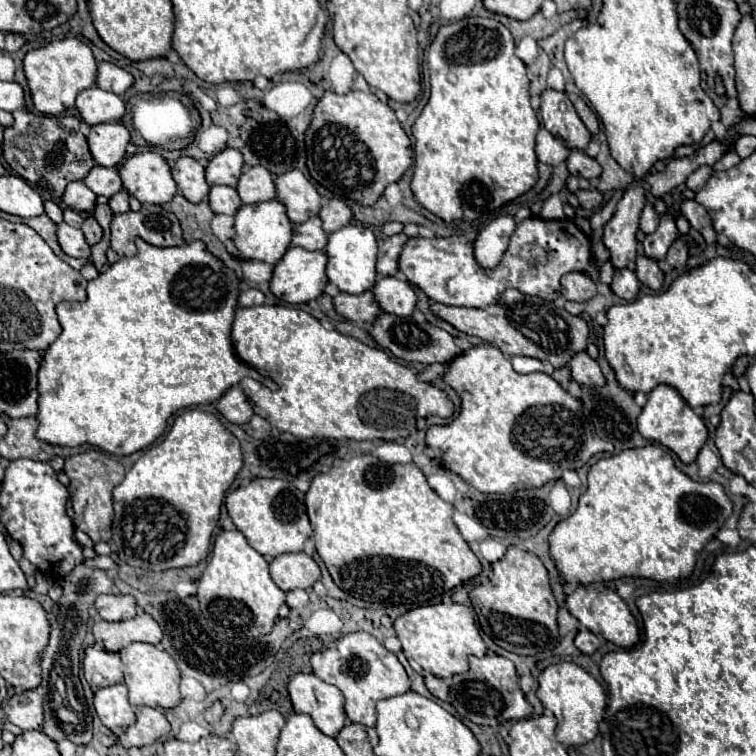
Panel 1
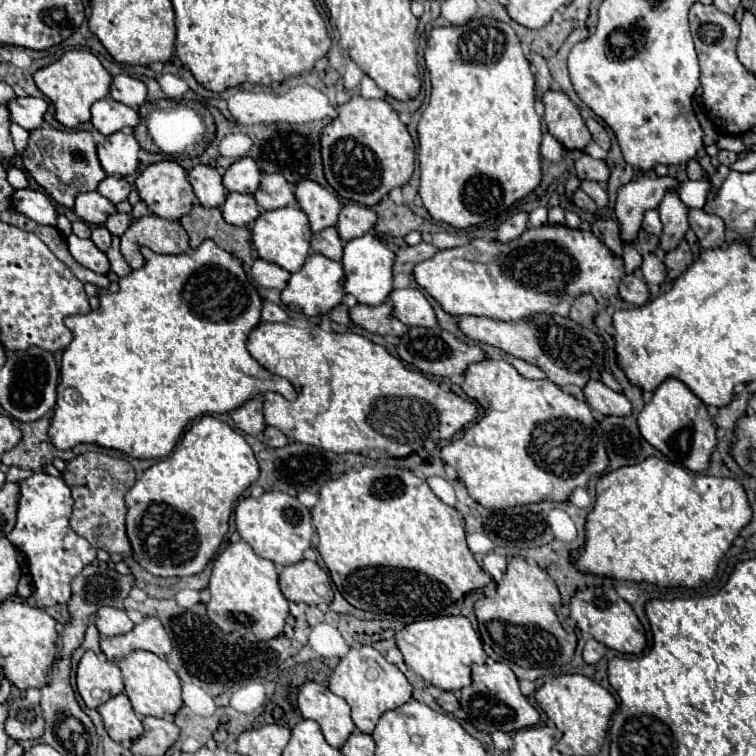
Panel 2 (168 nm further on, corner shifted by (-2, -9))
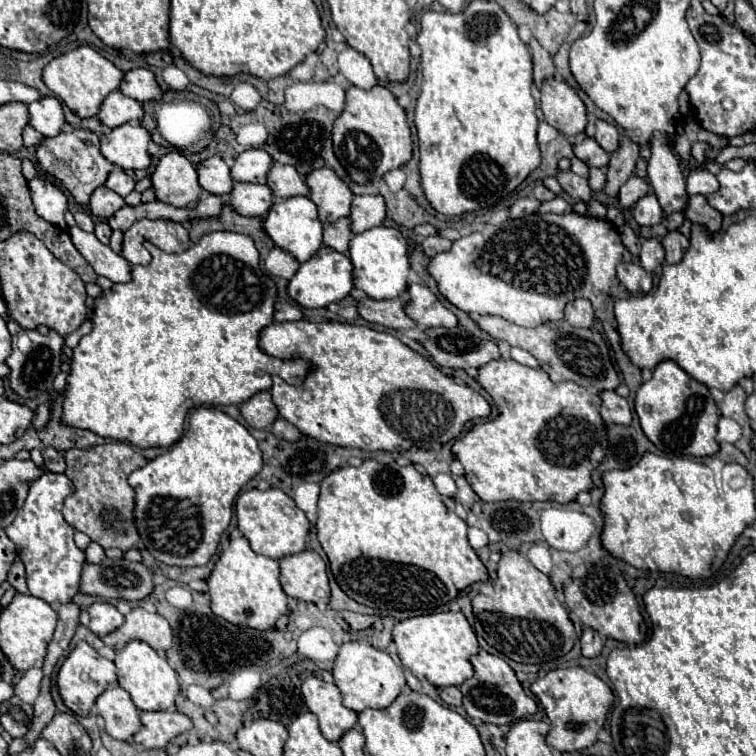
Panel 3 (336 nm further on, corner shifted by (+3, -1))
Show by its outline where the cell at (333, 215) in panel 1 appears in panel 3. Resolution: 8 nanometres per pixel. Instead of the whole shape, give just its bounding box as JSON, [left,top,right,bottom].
[351,195,385,233]

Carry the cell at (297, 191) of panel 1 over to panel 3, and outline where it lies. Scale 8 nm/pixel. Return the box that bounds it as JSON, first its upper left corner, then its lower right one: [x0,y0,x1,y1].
[305,167,353,223]

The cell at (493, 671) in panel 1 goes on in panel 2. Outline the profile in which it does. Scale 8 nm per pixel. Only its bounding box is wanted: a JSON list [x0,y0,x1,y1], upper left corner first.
[460,659,540,733]

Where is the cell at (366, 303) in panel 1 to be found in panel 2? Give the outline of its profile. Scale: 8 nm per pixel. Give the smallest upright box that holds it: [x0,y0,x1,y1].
[350,301,408,337]

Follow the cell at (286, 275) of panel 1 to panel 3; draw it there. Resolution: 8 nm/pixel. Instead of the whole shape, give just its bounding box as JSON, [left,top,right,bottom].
[287,245,353,309]

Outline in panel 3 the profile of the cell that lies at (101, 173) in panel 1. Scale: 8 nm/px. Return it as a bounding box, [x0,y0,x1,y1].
[105,167,135,197]

